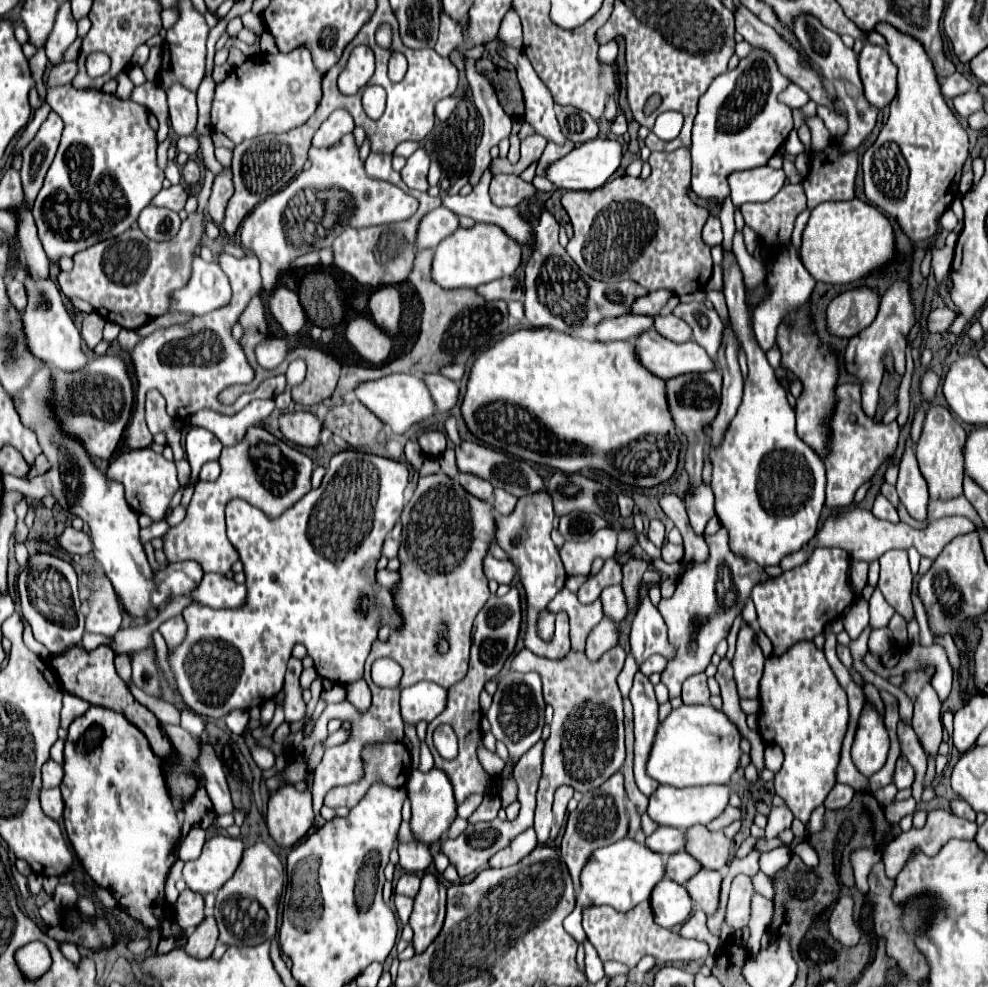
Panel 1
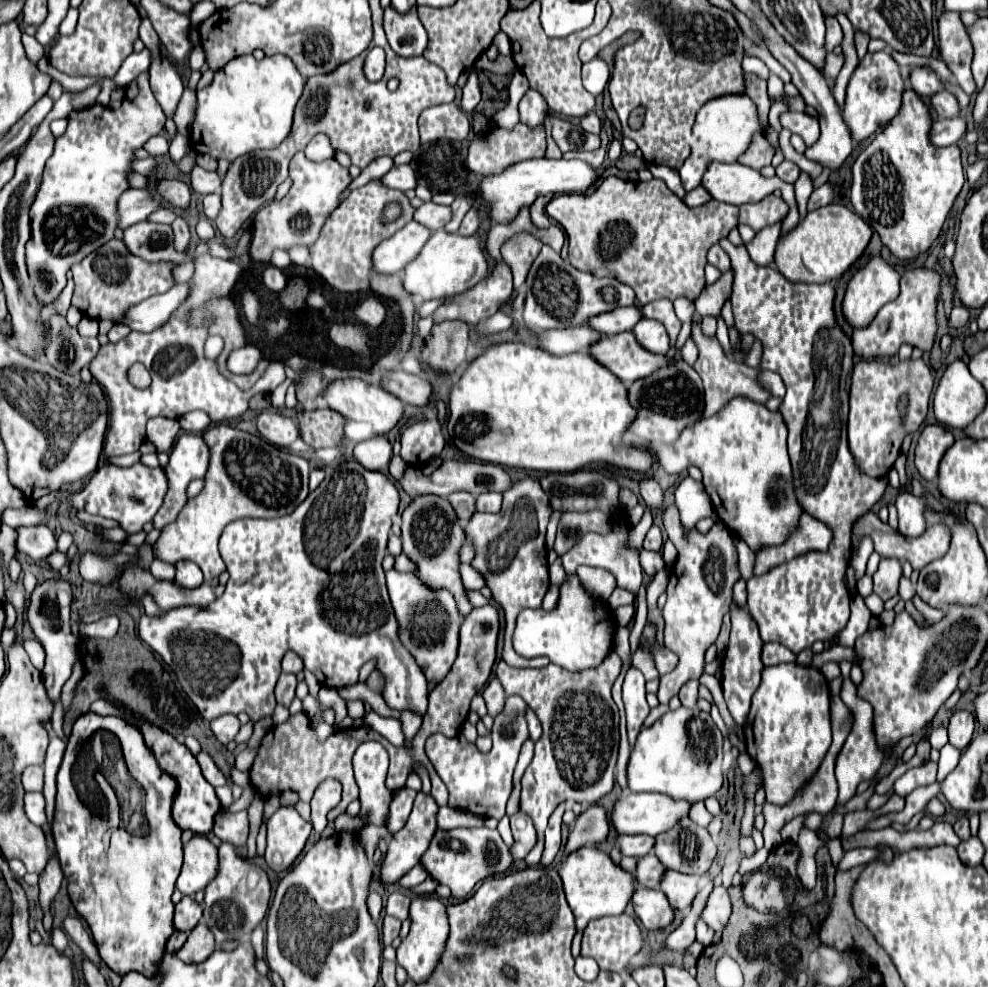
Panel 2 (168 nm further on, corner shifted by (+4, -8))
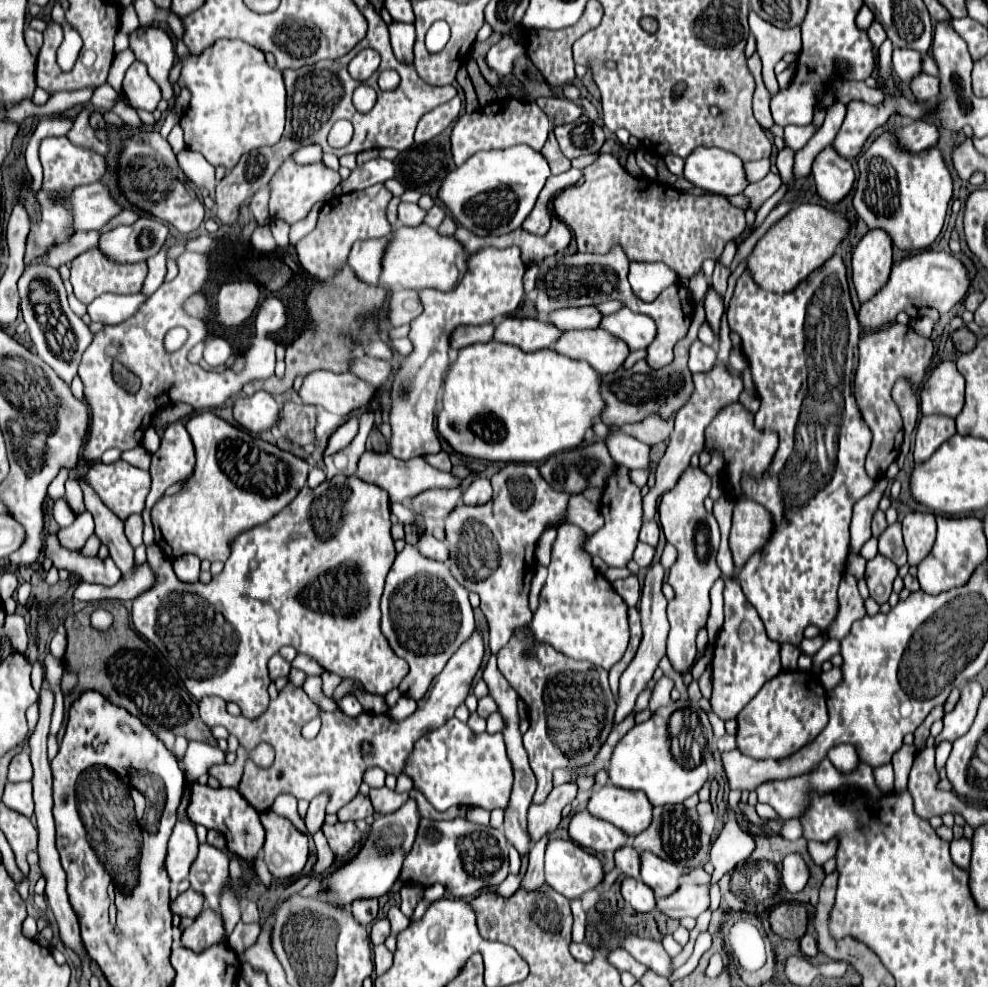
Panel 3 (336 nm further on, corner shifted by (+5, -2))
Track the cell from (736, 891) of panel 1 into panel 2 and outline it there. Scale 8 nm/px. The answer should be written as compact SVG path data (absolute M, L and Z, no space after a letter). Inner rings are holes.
M716 881L714 889L712 889L708 901L706 901L706 907L700 913L700 919L708 927L712 927L716 933L720 933L724 929L730 913L732 913L732 905L730 905L728 891L726 891L726 887L718 885L718 881Z

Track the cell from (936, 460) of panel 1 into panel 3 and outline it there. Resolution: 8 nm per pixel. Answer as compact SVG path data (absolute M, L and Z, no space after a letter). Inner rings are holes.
M943 415L921 417L917 425L917 441L915 441L915 463L927 461L951 435L955 433L955 419Z

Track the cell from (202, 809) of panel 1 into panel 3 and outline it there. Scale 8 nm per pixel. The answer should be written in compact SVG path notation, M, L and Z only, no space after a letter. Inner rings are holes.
M197 781L189 783L191 795L189 795L189 805L187 805L187 815L195 825L203 825L207 829L217 829L227 837L227 847L235 855L239 855L243 861L253 863L255 855L263 847L263 825L259 821L259 813L247 805L245 799L241 799L237 789L211 789L209 785L201 785Z

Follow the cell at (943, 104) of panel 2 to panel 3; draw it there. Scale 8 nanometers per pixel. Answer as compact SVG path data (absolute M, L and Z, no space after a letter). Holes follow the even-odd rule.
M921 73L911 81L911 91L917 97L917 101L929 101L931 97L939 95L939 79L927 73Z

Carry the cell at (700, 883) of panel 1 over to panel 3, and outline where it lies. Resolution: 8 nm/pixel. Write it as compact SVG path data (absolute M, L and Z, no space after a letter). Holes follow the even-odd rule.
M641 853L641 881L655 891L655 897L669 897L679 889L683 871L653 853Z

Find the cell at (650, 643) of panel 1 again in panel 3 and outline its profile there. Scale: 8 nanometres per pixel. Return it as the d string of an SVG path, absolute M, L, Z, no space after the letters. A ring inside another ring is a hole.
M617 465L615 471L611 473L601 499L601 513L605 517L605 525L593 535L587 535L583 551L589 553L591 557L603 559L609 567L627 567L627 563L633 559L633 551L639 541L639 529L643 525L643 499L639 487L635 487L629 481L627 467Z

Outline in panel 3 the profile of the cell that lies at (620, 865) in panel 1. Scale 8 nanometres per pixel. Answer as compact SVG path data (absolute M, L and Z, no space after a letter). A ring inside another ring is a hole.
M551 839L545 851L545 881L559 891L561 895L565 895L569 901L573 899L581 899L583 893L593 891L597 887L601 887L605 879L605 871L601 867L601 861L587 853L583 847L575 845L571 839L563 841L563 839Z

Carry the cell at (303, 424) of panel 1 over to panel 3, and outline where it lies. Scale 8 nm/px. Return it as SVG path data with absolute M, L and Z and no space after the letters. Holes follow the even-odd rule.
M259 391L253 397L239 397L233 405L233 415L237 423L253 433L273 429L279 421L279 413L279 403L265 391Z

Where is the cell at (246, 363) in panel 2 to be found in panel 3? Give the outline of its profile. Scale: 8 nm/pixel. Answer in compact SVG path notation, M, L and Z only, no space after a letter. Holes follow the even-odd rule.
M217 337L213 341L205 341L205 353L203 353L203 359L211 365L211 367L219 367L219 365L225 365L227 359L233 357L233 347Z

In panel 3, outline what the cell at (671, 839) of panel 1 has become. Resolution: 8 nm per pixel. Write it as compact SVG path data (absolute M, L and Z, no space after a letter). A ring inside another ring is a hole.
M579 811L573 815L569 823L569 835L571 841L579 843L581 847L603 853L613 853L615 849L621 849L625 843L629 843L629 837L625 833L619 833L615 825L597 819L587 811Z

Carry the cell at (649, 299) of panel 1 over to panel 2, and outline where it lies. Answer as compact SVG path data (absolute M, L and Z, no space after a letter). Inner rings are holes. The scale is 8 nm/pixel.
M630 305L630 307L620 307L608 313L594 315L586 321L586 325L602 335L616 335L622 331L632 331L632 327L640 321L640 317L642 317L640 307Z

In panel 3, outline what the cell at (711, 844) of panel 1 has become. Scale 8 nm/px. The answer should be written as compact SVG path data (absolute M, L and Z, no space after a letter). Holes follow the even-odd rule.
M679 803L679 805L655 807L651 825L643 833L639 833L631 845L635 849L651 851L665 861L671 861L675 865L691 869L691 867L699 867L699 865L707 863L709 849L711 849L711 837L701 831L697 809L687 809L685 805Z

